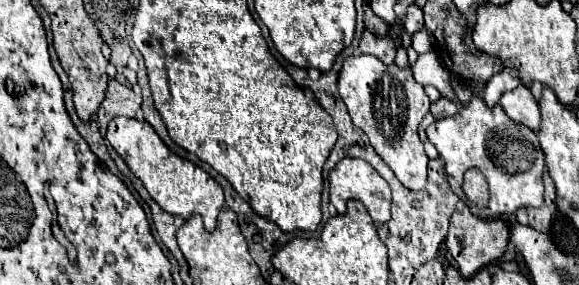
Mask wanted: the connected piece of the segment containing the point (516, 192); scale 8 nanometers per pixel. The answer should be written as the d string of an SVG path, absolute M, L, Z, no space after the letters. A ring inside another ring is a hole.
M473 97L465 103L459 113L453 117L437 119L427 127L427 139L439 151L439 157L445 161L445 173L451 189L459 199L463 199L463 175L469 167L479 169L489 183L489 203L481 209L483 219L493 219L501 215L515 213L521 207L541 207L543 205L543 151L537 141L537 133L527 129L525 125L517 125L511 121L501 105L493 105L491 109L483 99Z

